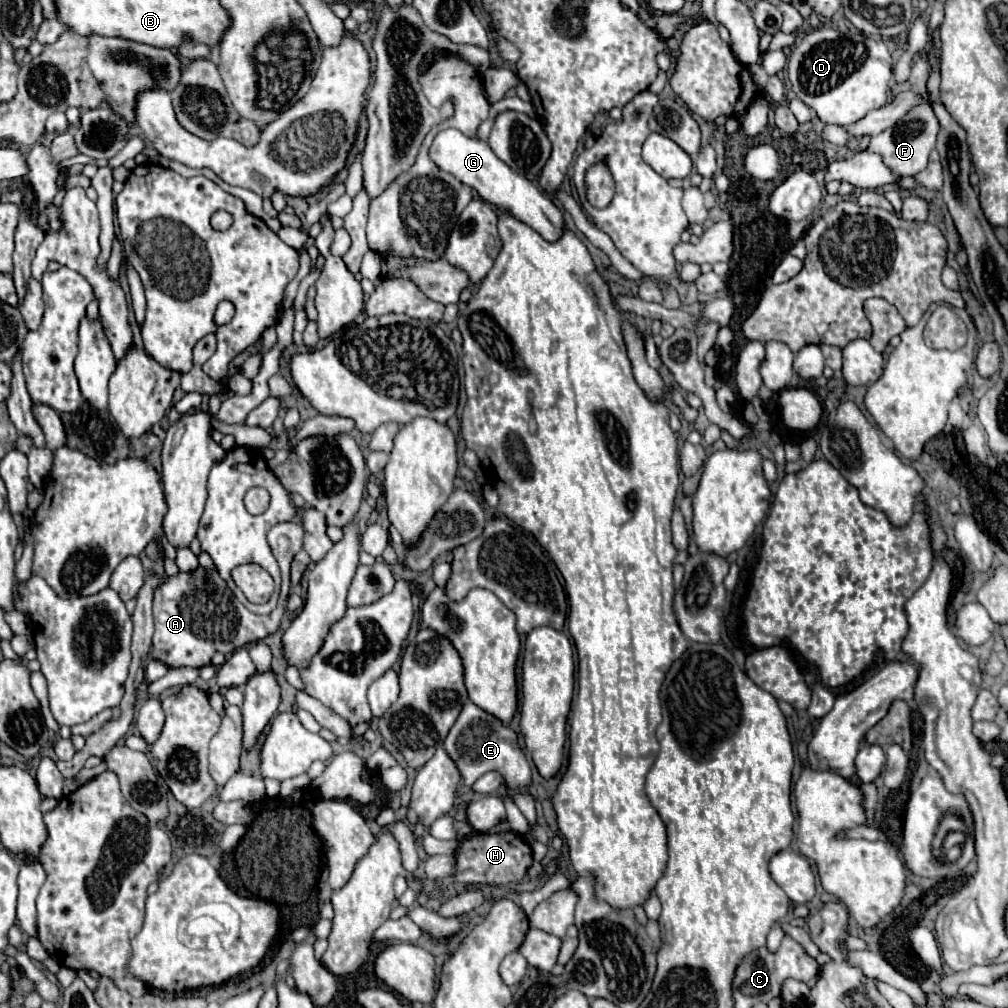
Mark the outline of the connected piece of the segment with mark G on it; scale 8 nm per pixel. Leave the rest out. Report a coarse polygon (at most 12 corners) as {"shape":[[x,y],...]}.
{"shape":[[444,129],[430,147],[442,171],[558,241],[562,209],[488,143]]}

